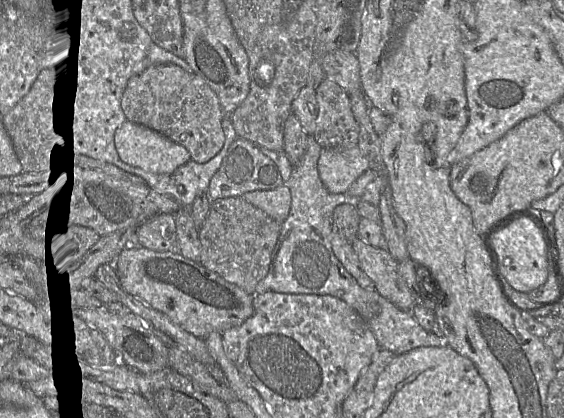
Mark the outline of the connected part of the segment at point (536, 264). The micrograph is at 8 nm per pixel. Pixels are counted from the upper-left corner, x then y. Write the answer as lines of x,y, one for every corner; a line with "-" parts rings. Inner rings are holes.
519,218
497,232
492,238
492,244
497,257
498,272
510,289
528,293
545,283
548,277
545,243
539,229
529,218

